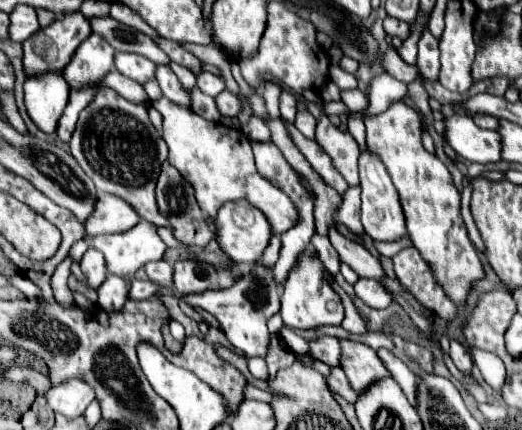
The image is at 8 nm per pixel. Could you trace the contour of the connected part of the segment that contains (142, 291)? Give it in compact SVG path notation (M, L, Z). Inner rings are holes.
M133 280L131 282L129 298L133 298L133 300L147 300L153 294L157 294L157 284L153 284L149 280L147 282L143 282L143 280Z

